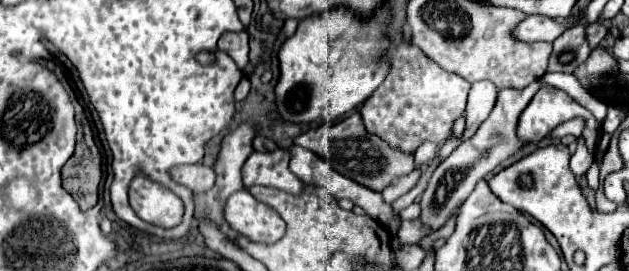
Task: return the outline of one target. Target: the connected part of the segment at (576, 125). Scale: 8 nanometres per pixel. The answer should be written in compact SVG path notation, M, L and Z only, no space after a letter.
M577 117L577 119L569 119L569 121L561 123L549 137L551 139L561 139L563 135L575 135L575 137L579 137L583 133L583 129L585 129L585 121L581 117Z

